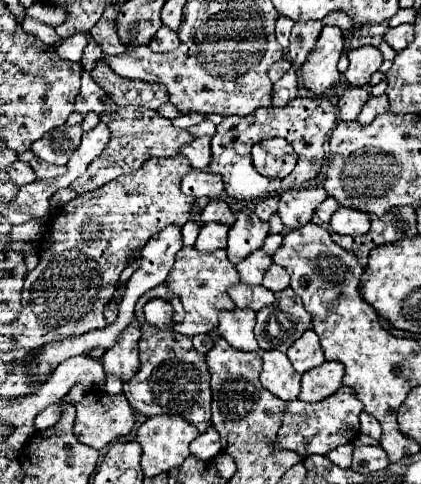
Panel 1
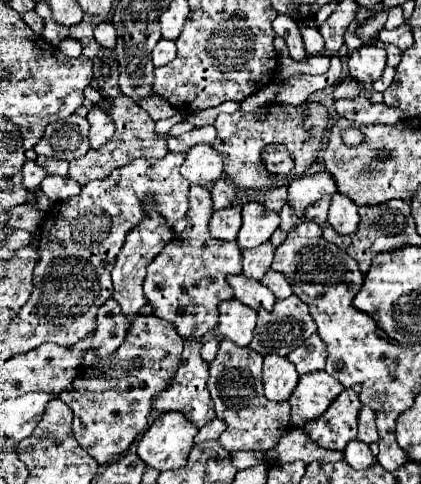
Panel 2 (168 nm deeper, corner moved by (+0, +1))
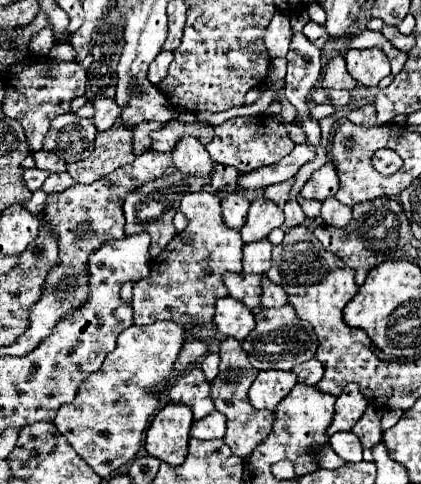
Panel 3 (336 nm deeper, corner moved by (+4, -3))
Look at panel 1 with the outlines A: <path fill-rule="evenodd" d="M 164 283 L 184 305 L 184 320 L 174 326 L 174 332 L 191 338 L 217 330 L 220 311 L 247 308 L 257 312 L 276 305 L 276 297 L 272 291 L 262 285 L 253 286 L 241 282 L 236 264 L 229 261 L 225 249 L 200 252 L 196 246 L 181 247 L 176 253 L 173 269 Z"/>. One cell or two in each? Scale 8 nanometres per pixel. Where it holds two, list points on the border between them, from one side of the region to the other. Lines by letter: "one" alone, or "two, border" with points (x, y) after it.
A: two, border (240, 282), (238, 281), (233, 284), (226, 291), (236, 307)

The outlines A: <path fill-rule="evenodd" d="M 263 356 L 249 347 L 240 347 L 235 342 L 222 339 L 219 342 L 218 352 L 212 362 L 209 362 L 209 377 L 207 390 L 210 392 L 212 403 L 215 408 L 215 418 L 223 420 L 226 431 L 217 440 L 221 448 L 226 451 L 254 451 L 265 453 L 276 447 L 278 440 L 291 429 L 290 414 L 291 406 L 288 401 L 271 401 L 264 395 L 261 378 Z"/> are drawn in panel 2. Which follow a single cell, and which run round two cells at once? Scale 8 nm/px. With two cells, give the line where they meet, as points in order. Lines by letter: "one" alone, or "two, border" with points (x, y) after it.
A: one

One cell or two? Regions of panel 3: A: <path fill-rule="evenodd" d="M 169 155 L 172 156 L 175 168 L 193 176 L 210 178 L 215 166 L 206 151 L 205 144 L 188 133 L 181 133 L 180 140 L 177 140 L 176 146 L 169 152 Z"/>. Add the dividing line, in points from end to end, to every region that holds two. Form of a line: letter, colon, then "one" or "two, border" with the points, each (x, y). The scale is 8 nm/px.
A: one

